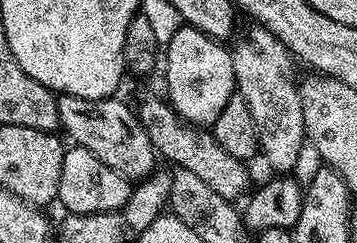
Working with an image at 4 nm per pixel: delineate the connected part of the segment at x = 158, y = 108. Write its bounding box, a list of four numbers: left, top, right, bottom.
[135,95,250,201]

